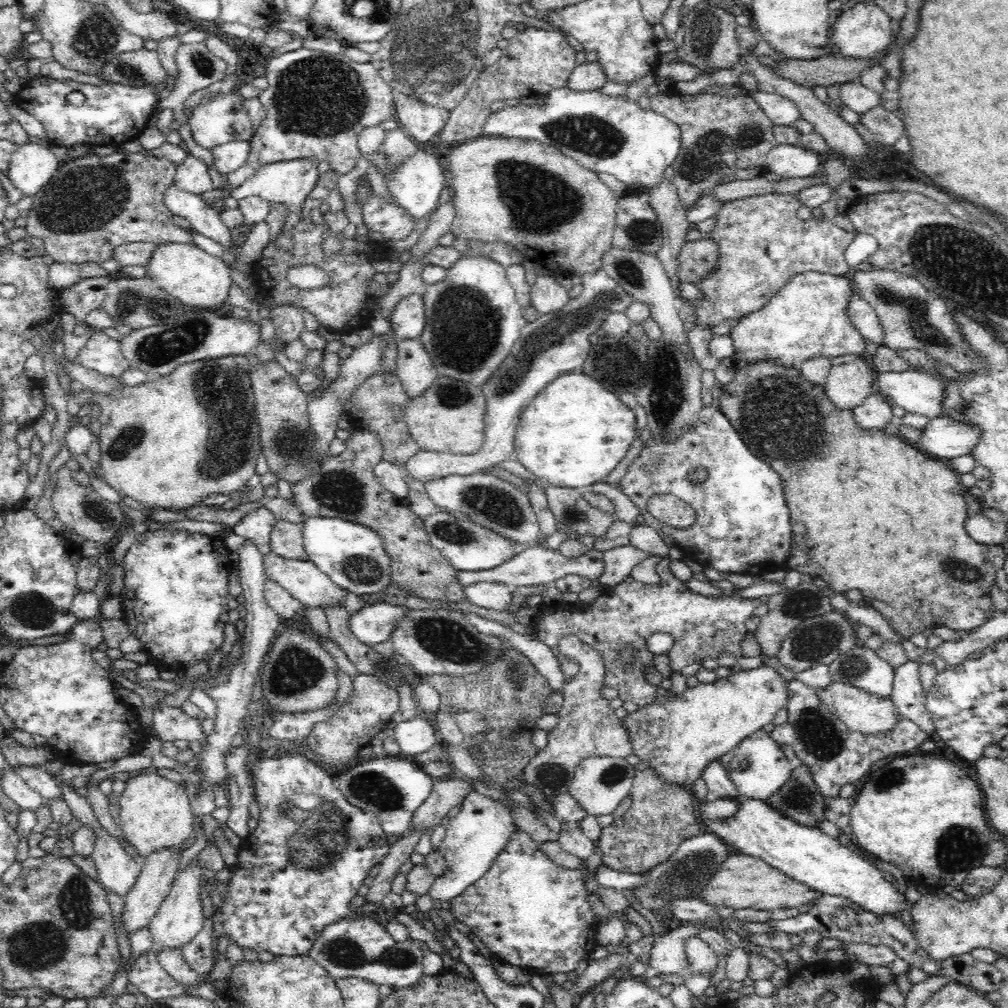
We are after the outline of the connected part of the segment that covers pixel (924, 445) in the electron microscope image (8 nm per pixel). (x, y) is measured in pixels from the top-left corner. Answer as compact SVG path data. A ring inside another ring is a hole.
M940 416L930 419L922 429L915 447L922 453L934 454L934 458L958 458L972 452L977 443L977 427L965 426Z

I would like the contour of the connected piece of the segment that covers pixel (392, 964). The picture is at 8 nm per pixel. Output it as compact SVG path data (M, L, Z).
M372 914L340 919L318 936L315 946L308 952L332 978L363 977L377 985L388 984L396 990L410 988L422 978L424 954L425 947L420 943L412 940L396 942Z

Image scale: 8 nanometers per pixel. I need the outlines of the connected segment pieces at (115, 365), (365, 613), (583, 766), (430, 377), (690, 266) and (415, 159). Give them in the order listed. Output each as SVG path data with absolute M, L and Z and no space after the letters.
M102 331L90 336L79 350L76 360L86 369L116 378L130 367L121 351L121 341L112 339Z
M375 603L352 615L348 620L349 634L360 643L374 647L389 641L397 622L406 614L406 607Z
M611 756L588 757L582 760L575 770L569 793L588 816L606 816L612 814L616 807L630 794L635 767L625 759L615 759Z
M414 339L398 342L397 377L410 398L424 394L424 390L440 376L423 344Z
M712 239L686 241L677 256L677 273L682 283L696 283L717 263L718 246Z
M380 150L378 153L369 155L367 157L368 162L373 161L378 165L380 172L384 176L388 191L392 196L394 202L398 203L404 210L406 210L416 220L422 219L426 214L430 214L432 210L436 210L438 206L438 199L440 198L440 192L446 186L446 176L442 171L441 162L438 162L436 156L428 154L422 150L417 150L410 156L404 165L398 167L397 170L393 170L388 161L386 161L386 155Z

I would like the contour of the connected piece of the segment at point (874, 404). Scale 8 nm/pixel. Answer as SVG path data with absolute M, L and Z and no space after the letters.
M875 391L859 407L856 407L853 413L858 426L876 430L884 428L893 416L891 404Z

